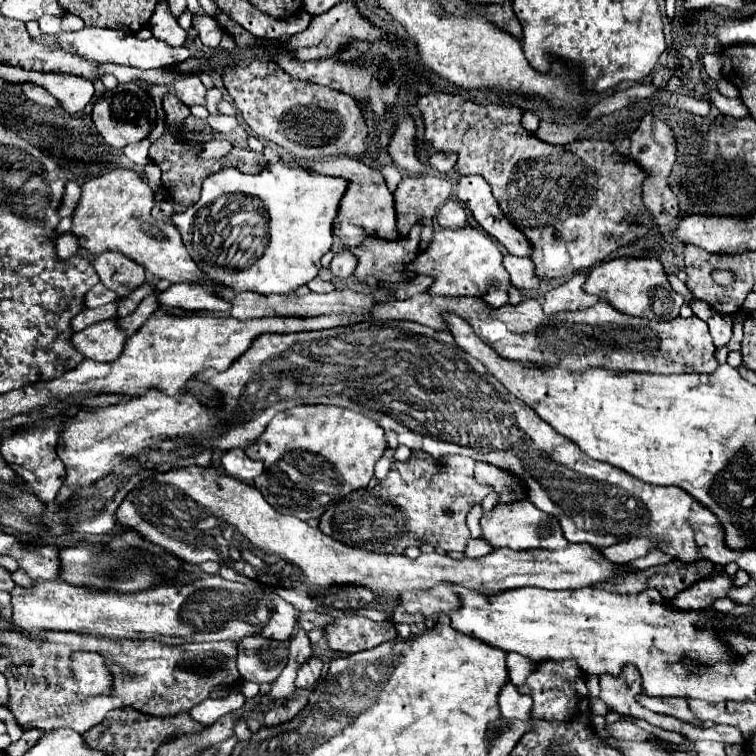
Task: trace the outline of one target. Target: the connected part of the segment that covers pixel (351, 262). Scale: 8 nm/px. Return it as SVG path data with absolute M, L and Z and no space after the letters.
M343 248L343 250L339 250L339 252L333 256L329 268L331 268L331 272L335 274L335 278L347 280L347 278L351 278L355 266L357 266L357 256L355 256L349 248Z

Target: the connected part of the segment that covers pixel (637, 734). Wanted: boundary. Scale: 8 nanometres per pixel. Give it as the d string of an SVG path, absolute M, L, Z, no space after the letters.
M619 720L607 726L607 732L615 738L623 738L623 740L649 740L649 732L641 730L639 726L635 726L633 722L627 720Z

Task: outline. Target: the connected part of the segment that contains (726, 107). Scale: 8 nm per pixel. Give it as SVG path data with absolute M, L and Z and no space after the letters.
M709 88L709 98L711 98L711 102L719 108L719 112L721 114L725 114L725 116L735 116L735 118L743 118L743 116L749 116L749 112L747 112L747 108L745 108L745 104L741 102L741 100L731 100L731 98L725 98L725 96L721 96L715 88Z

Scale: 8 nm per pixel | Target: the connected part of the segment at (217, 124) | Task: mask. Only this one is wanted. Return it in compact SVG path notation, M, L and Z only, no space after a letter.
M209 116L207 122L209 122L209 126L211 126L213 130L217 130L217 132L231 132L231 130L235 130L237 124L239 124L235 116Z

